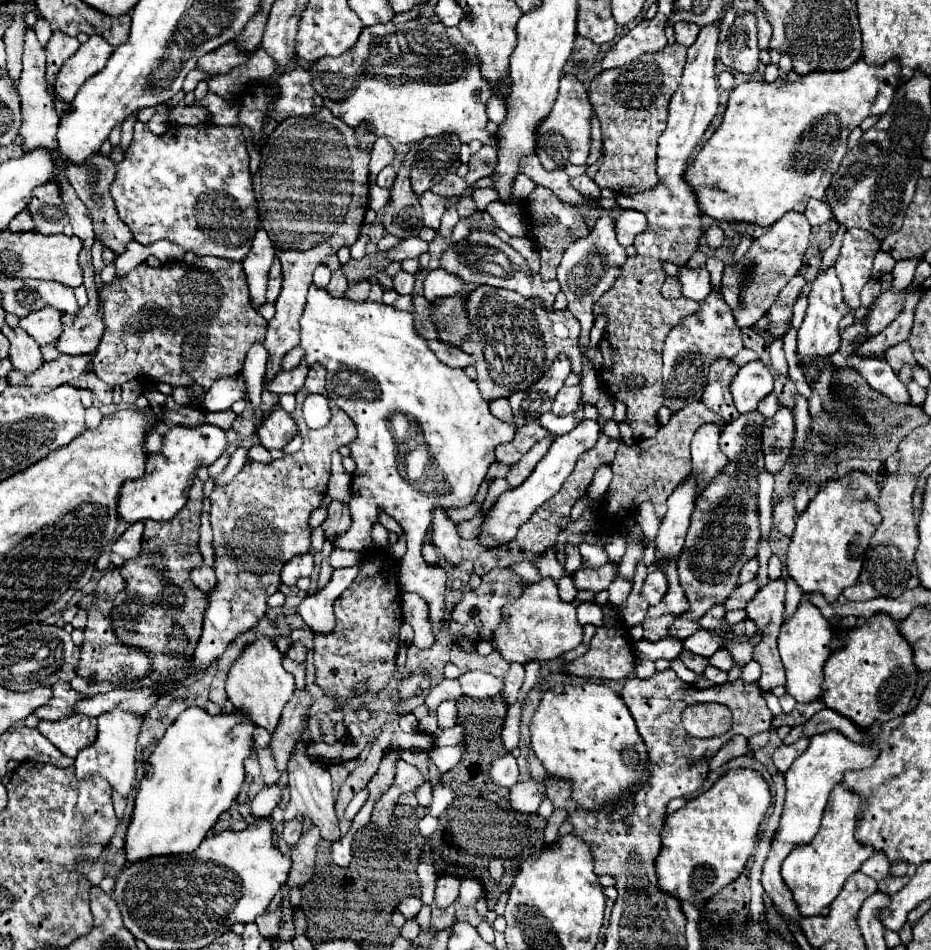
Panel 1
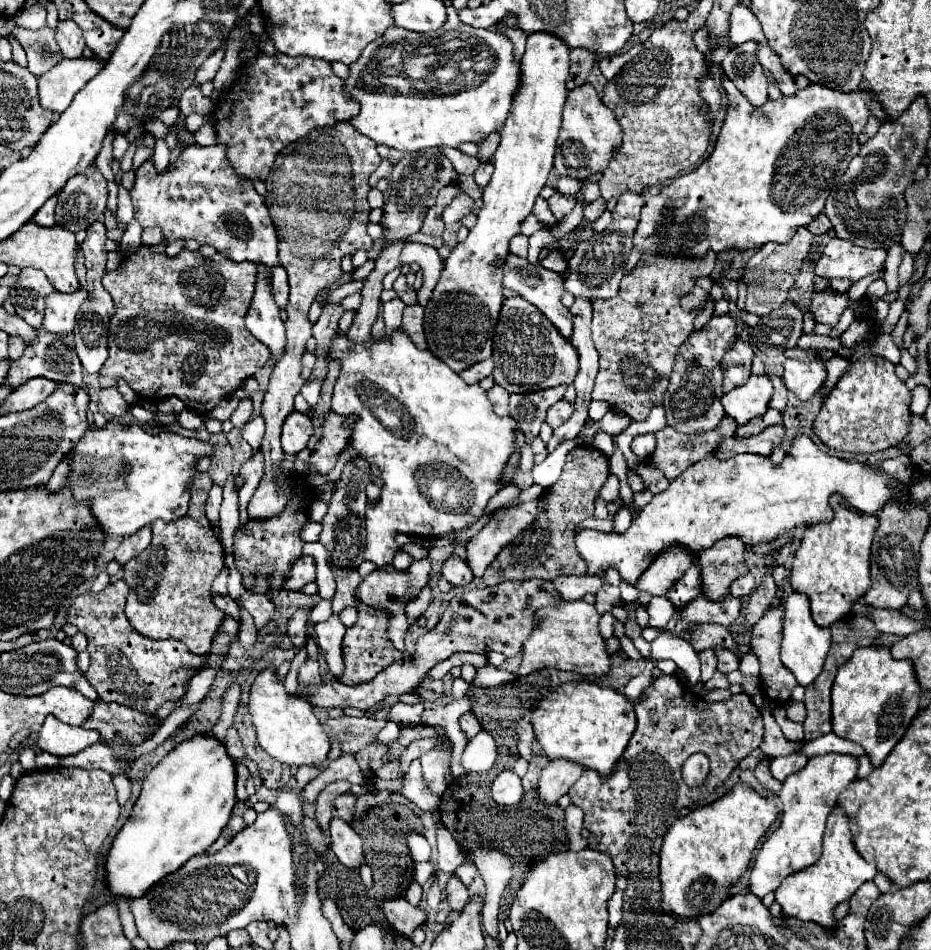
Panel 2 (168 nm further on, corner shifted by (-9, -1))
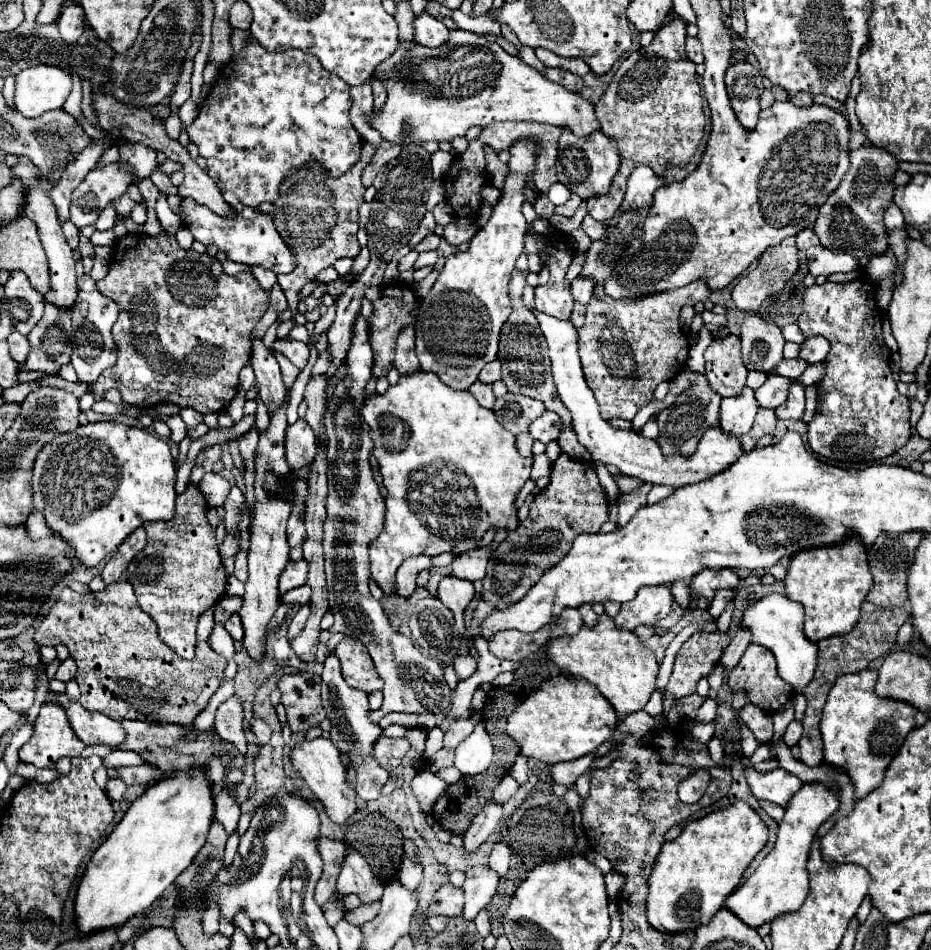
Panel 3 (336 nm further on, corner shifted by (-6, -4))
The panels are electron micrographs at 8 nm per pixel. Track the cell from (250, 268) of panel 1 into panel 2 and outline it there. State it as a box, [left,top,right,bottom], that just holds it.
[245,264,285,362]

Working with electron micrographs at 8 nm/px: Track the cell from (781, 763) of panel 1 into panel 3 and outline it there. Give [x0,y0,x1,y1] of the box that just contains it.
[746,767,802,807]

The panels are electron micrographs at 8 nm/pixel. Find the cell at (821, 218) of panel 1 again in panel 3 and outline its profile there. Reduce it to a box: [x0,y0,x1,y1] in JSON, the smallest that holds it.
[796,229,818,249]

